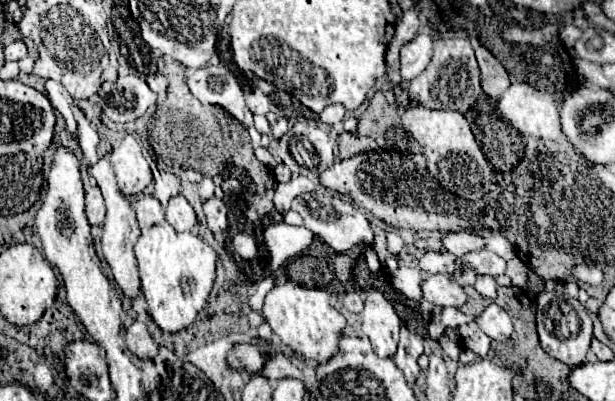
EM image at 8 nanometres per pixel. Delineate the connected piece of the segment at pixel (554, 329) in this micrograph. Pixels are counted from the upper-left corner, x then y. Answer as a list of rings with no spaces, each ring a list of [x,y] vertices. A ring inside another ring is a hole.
[[[543,290],[537,298],[537,332],[539,332],[541,348],[553,358],[561,360],[567,366],[577,366],[585,362],[593,338],[593,324],[585,306],[577,298],[567,300],[563,292]]]

